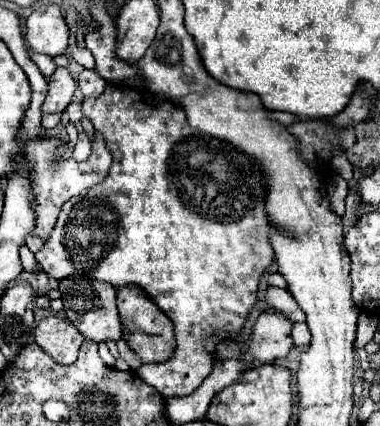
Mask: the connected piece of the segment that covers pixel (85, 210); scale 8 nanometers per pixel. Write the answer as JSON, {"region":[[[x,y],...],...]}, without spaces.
{"region":[[[105,86],[105,92],[99,98],[86,98],[82,103],[82,111],[95,126],[95,130],[103,136],[111,156],[113,156],[113,164],[109,168],[109,174],[105,176],[103,182],[99,182],[97,186],[81,192],[79,196],[73,196],[71,200],[67,200],[61,208],[59,220],[49,236],[49,240],[43,244],[43,248],[35,254],[37,262],[41,264],[41,268],[61,280],[65,276],[73,276],[73,274],[81,274],[81,276],[93,276],[97,280],[105,280],[109,284],[113,284],[115,288],[121,288],[125,284],[137,284],[141,286],[147,296],[151,296],[155,300],[155,304],[171,318],[171,322],[175,324],[175,350],[173,356],[163,363],[143,364],[137,374],[141,376],[141,380],[145,380],[147,384],[153,384],[153,388],[157,388],[165,398],[173,398],[173,396],[189,396],[205,378],[207,374],[213,370],[213,358],[215,358],[215,340],[221,338],[235,338],[249,314],[249,310],[255,304],[255,292],[259,288],[259,276],[269,268],[271,260],[273,260],[273,248],[269,246],[267,240],[267,230],[269,224],[265,222],[265,212],[263,212],[263,202],[265,202],[265,188],[263,188],[263,180],[259,174],[259,168],[241,152],[237,152],[237,148],[201,134],[199,130],[191,128],[185,120],[185,112],[181,108],[177,108],[173,102],[167,100],[159,100],[155,96],[151,96],[149,92],[143,90],[121,90],[117,86]]]}

